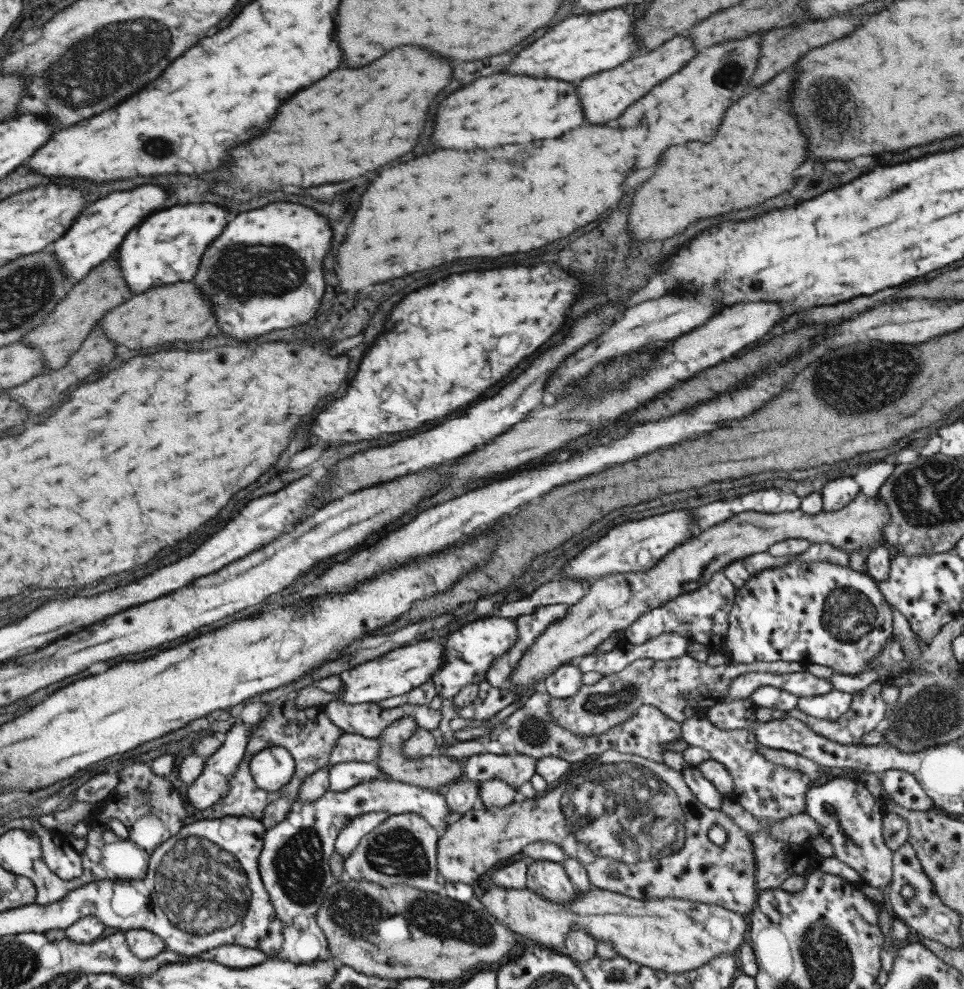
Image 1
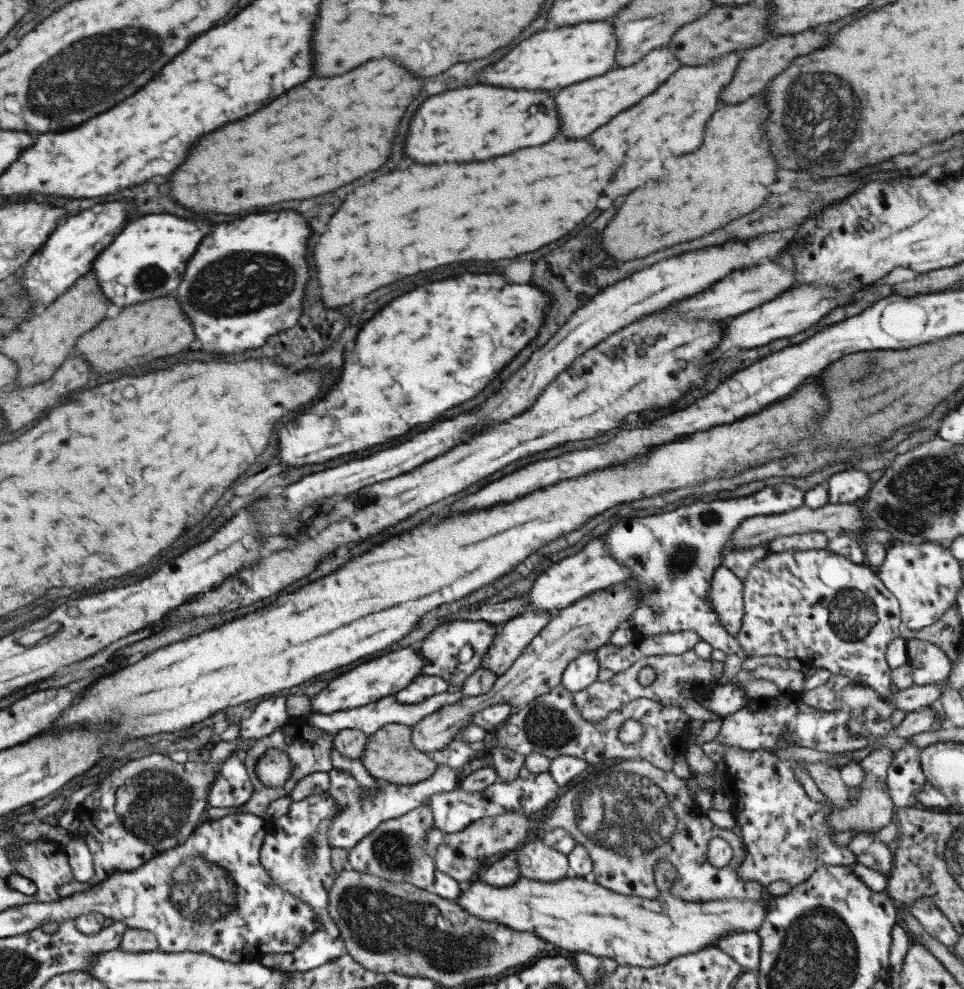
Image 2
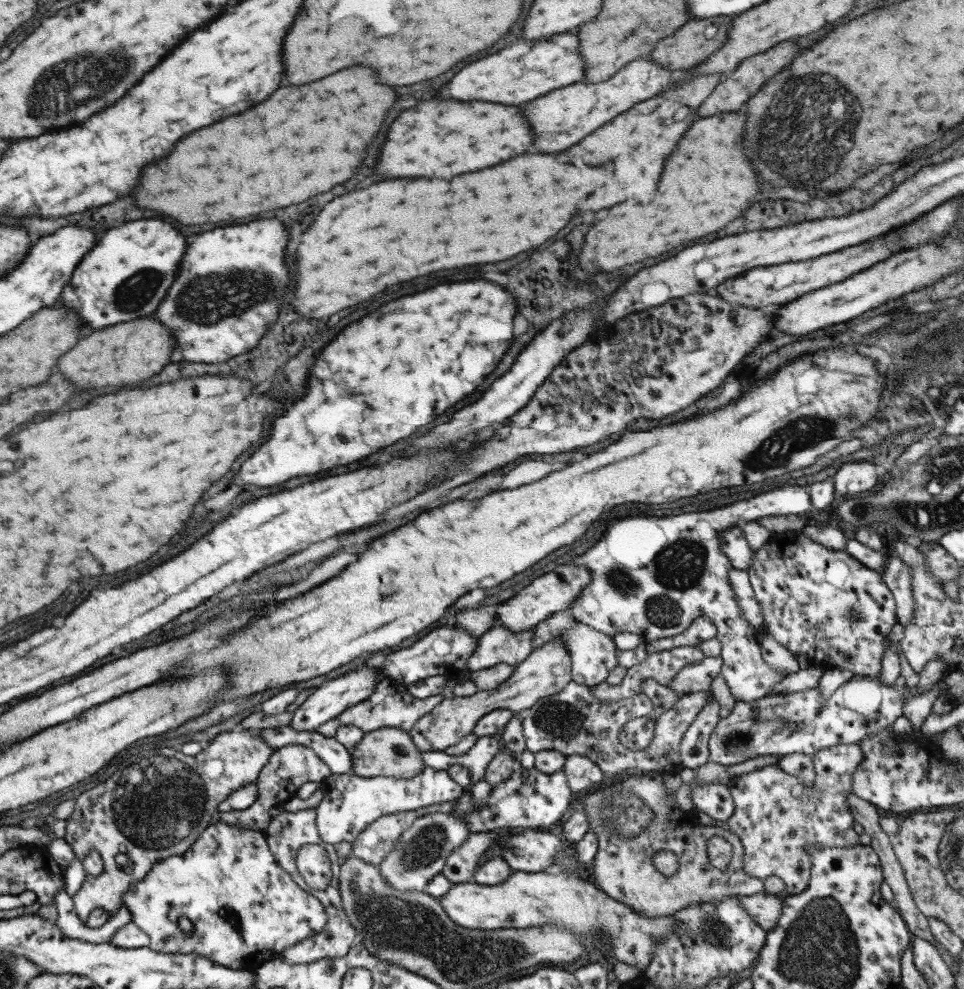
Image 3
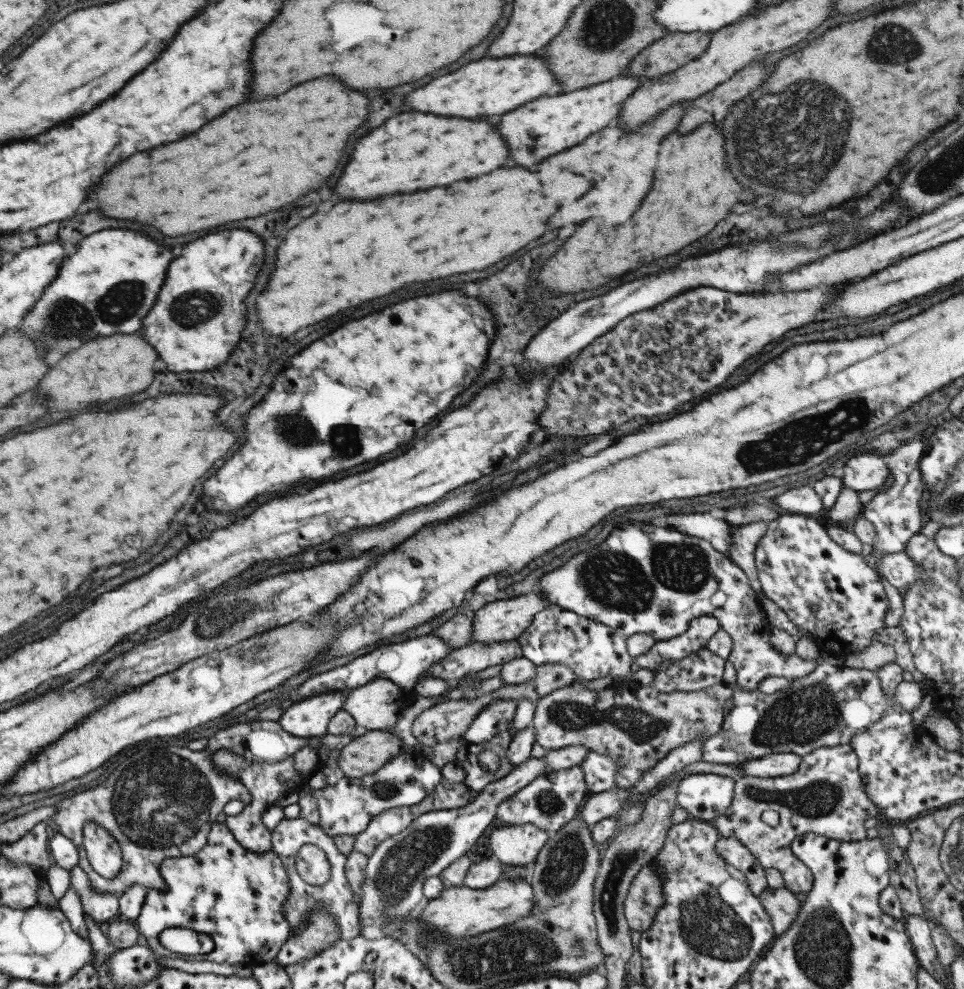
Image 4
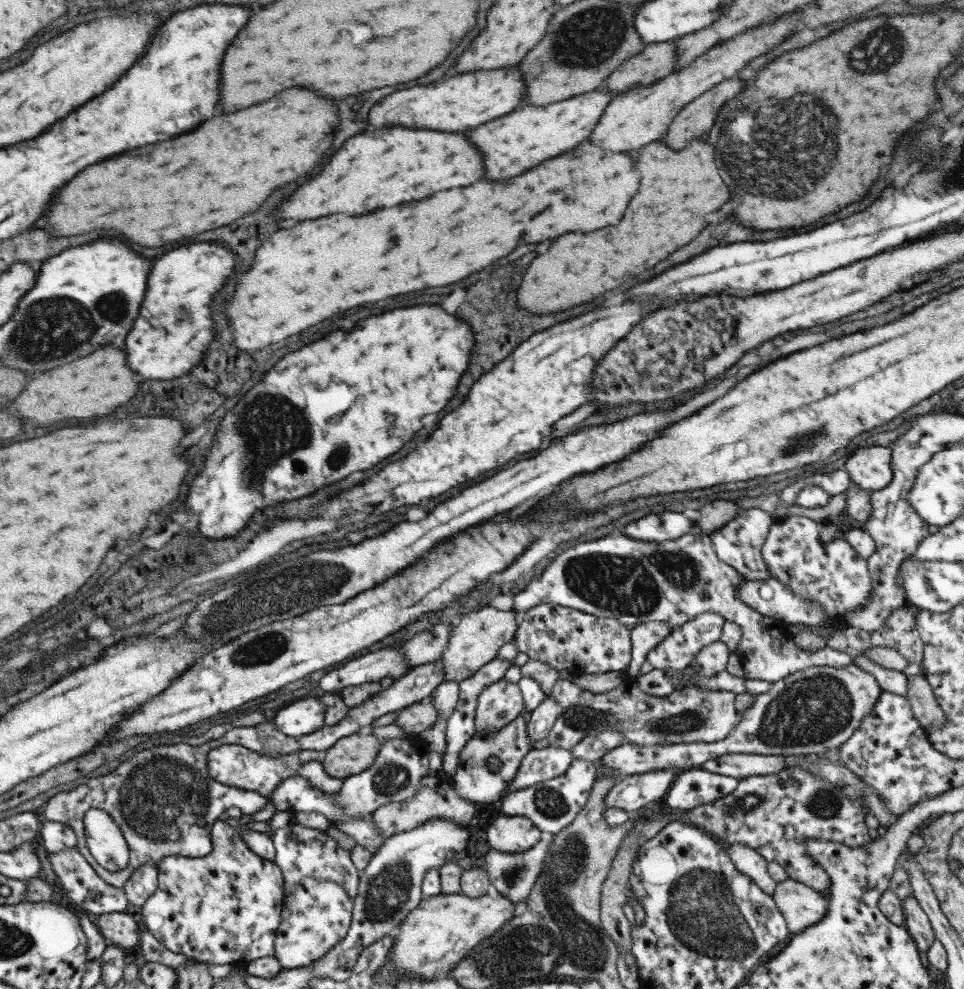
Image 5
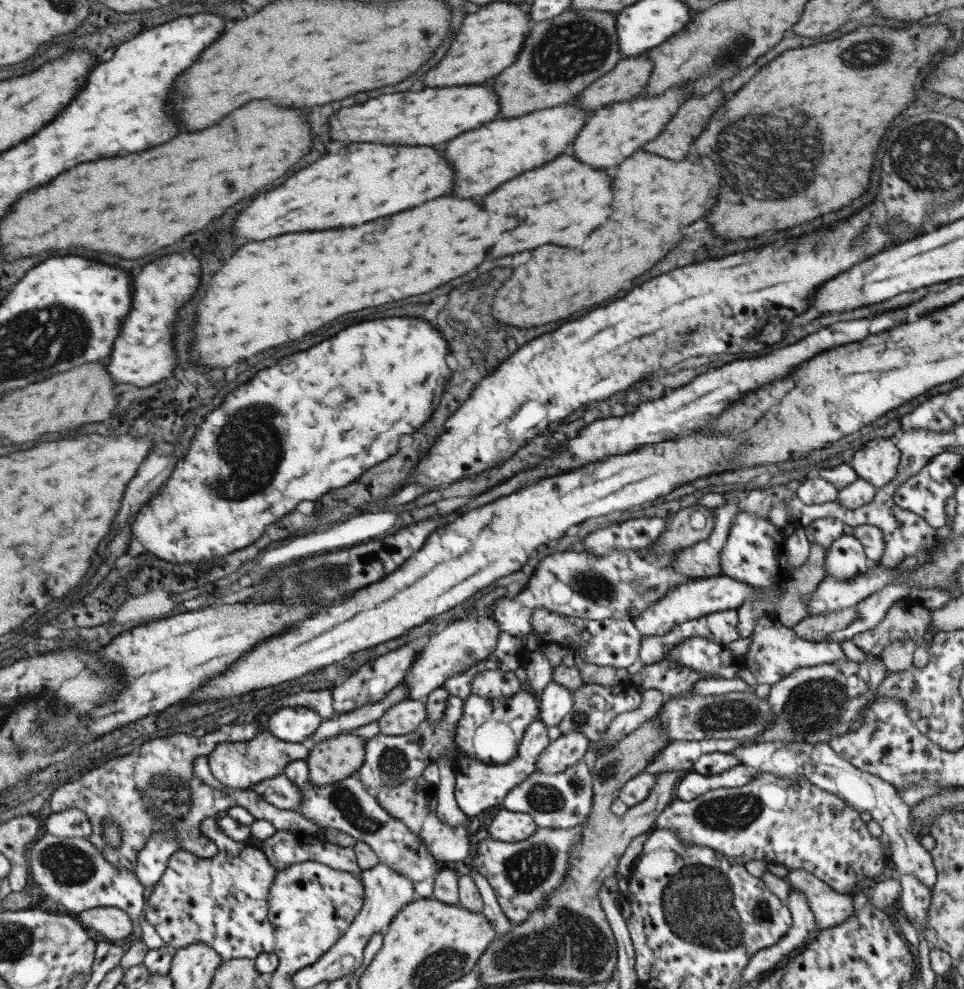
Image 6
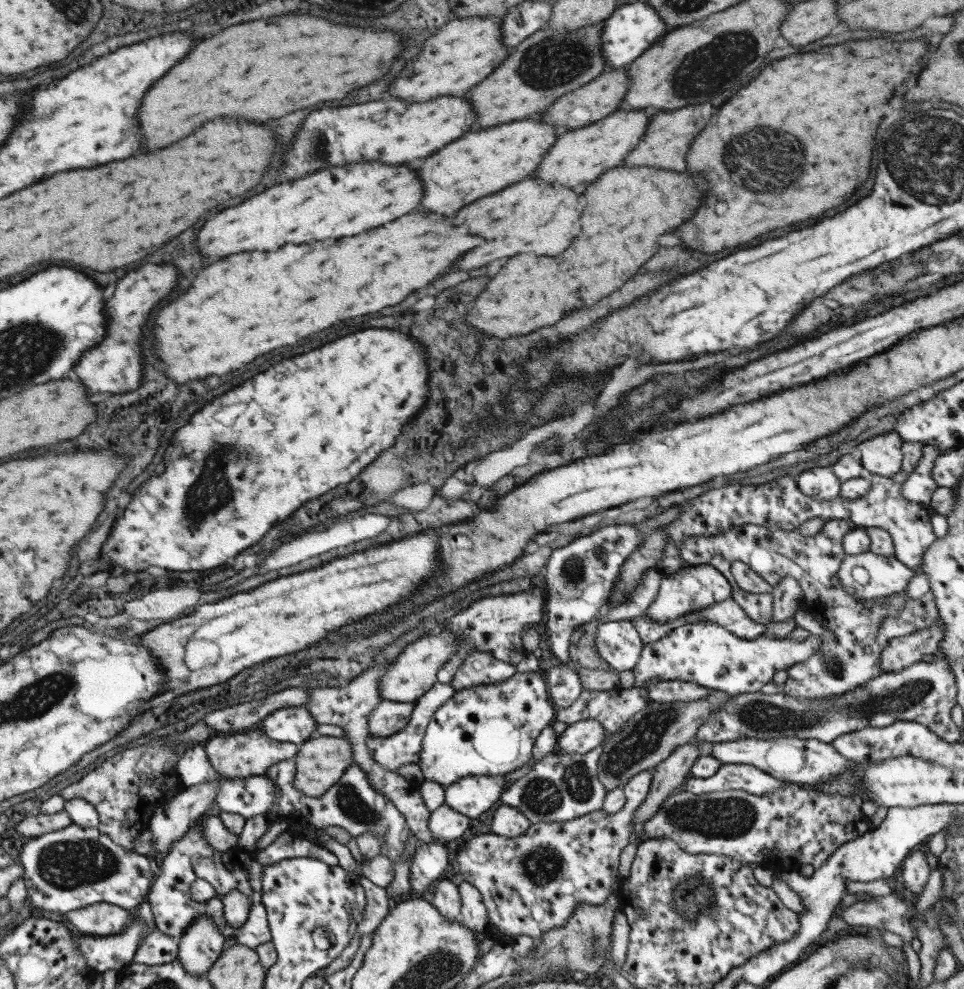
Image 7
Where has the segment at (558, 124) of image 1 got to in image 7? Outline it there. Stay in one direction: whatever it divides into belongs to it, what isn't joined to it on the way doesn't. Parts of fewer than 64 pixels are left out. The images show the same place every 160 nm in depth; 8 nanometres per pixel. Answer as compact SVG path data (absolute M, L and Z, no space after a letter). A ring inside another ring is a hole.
M357 162L345 168L327 168L313 172L309 176L277 184L269 190L263 190L261 194L243 200L241 204L227 208L213 216L205 226L197 232L195 244L199 254L203 256L227 256L241 250L261 250L269 252L275 250L287 242L301 244L307 240L327 240L327 238L341 238L341 236L355 236L363 230L381 226L385 222L391 222L407 212L411 212L419 200L421 200L421 180L417 180L417 174L409 170L407 166L385 166L377 162Z

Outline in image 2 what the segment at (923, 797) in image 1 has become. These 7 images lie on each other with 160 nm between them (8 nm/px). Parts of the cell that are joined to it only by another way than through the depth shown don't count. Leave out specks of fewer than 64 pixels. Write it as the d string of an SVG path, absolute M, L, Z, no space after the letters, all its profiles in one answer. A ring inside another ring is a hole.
M906 740L903 746L893 753L886 770L886 790L895 808L907 808L915 802L919 806L916 794L922 790L924 774L922 773L918 750L912 742Z

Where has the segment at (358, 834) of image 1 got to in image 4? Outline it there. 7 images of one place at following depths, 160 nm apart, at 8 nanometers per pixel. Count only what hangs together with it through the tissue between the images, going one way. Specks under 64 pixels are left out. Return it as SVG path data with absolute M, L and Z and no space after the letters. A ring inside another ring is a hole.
M404 749L373 774L362 777L339 775L333 786L315 789L305 784L298 793L307 793L316 800L319 816L317 826L326 836L355 836L363 832L373 816L381 811L420 803L440 783L440 778L440 769L429 758Z

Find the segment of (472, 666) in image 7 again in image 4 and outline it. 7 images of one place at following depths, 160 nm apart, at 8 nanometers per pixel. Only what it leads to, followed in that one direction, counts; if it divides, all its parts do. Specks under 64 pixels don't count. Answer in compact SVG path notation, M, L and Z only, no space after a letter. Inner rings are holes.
M492 700L469 723L467 730L462 734L463 740L480 744L493 738L497 733L510 729L515 709L515 700Z

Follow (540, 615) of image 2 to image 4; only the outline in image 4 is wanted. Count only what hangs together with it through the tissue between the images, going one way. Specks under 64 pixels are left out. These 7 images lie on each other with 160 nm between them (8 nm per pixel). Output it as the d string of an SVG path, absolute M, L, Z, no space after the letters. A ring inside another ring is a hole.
M516 639L486 645L469 642L465 646L451 649L439 662L431 664L429 670L418 678L418 682L427 677L452 681L521 657L519 641Z

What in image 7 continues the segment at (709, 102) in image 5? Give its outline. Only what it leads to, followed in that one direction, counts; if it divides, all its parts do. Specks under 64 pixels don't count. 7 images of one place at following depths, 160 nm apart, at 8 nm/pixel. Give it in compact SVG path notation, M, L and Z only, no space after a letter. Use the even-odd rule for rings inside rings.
M699 104L699 106L684 106L671 111L656 110L649 113L645 133L639 144L625 158L625 166L653 166L653 168L665 168L677 172L683 170L687 146L693 140L693 136L709 122L711 106Z

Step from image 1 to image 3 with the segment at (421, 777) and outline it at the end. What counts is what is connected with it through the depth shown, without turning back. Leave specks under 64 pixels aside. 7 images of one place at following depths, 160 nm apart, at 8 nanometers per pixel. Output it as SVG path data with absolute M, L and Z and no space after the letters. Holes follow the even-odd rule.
M381 727L362 734L361 740L350 752L351 773L360 777L392 776L393 778L413 778L423 769L422 754L413 744L406 731L393 727Z

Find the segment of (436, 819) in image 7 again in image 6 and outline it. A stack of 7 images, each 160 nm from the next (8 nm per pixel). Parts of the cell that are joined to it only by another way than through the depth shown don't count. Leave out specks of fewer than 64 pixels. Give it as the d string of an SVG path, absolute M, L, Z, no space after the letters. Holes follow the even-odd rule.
M437 757L433 762L438 768L439 780L436 789L436 813L437 818L443 821L445 826L457 826L464 824L468 818L459 810L454 799L454 774L450 762L445 757Z

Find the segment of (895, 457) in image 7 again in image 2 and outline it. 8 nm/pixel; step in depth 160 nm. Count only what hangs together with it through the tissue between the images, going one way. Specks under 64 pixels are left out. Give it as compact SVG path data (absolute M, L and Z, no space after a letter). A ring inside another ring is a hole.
M855 469L836 472L826 482L829 504L859 502L871 486L867 472Z

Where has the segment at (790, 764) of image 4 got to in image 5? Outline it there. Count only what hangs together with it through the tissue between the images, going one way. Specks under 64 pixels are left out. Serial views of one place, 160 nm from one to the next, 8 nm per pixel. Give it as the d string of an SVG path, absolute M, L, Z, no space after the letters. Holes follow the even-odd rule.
M723 754L710 758L699 768L712 773L743 779L758 774L774 774L786 767L786 758L783 755L744 755Z

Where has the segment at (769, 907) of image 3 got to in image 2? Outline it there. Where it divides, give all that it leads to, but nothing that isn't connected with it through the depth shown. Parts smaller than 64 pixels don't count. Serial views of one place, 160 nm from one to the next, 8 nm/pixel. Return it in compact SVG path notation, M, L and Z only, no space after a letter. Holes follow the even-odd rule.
M657 861L653 867L654 883L658 890L655 900L624 896L602 888L590 878L581 879L569 874L559 881L540 882L519 876L513 885L494 888L483 882L473 882L463 885L457 904L475 914L481 920L499 922L517 932L531 932L537 938L552 944L556 950L570 952L585 952L597 958L611 958L619 966L635 968L652 968L665 965L671 959L701 951L706 946L727 934L728 932L756 931L764 919L763 901L713 900L705 903L691 903L671 896L667 891L675 882L677 872L671 863Z

